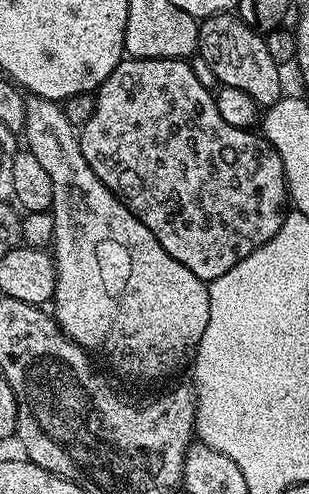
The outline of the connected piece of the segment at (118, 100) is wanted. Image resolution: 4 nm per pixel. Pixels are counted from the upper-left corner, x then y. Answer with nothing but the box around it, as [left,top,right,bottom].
[78,57,289,283]

